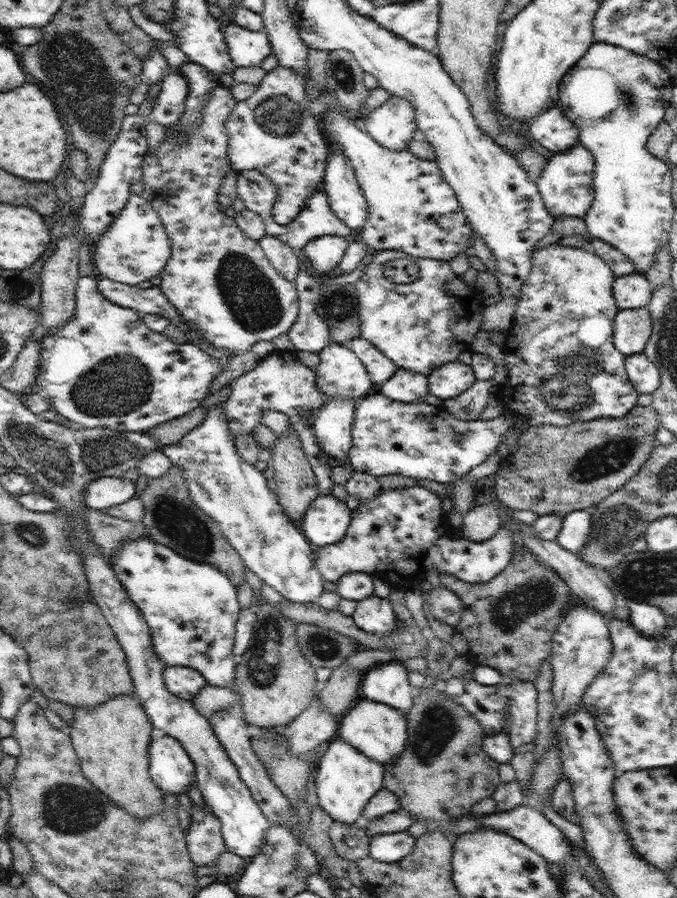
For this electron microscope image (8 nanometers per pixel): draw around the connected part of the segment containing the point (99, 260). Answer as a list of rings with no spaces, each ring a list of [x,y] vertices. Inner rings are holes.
[[[130,194],[126,206],[115,216],[114,222],[107,228],[105,234],[99,238],[99,241],[94,242],[93,250],[94,259],[92,259],[92,263],[95,267],[95,273],[104,275],[116,282],[136,286],[140,282],[151,280],[154,276],[160,274],[171,257],[172,247],[162,224],[162,219],[152,208],[150,201],[140,194]]]

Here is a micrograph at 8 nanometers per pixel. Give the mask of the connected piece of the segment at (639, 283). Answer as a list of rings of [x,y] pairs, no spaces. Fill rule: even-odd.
[[[640,272],[615,277],[613,297],[619,309],[646,309],[651,301],[651,286],[648,279]]]

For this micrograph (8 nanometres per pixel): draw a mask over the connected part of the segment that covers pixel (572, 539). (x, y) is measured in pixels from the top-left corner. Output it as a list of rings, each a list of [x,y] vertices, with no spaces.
[[[587,509],[564,515],[563,523],[555,540],[566,550],[576,553],[587,545],[591,531],[591,514]]]

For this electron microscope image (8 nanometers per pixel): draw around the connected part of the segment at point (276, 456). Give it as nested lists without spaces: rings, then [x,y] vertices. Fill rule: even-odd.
[[[291,428],[287,433],[278,435],[273,449],[270,466],[274,469],[273,478],[277,486],[277,500],[285,514],[292,520],[296,520],[298,517],[304,516],[312,501],[319,495],[316,477],[306,459],[303,444],[294,429]]]

